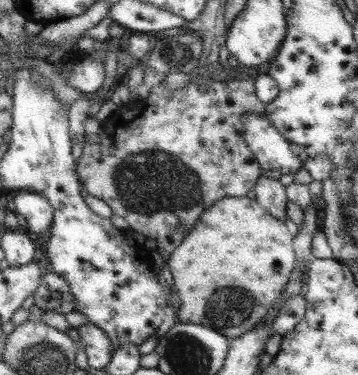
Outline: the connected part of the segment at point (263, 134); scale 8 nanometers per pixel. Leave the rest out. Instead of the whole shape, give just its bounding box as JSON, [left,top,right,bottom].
[242,113,301,175]

